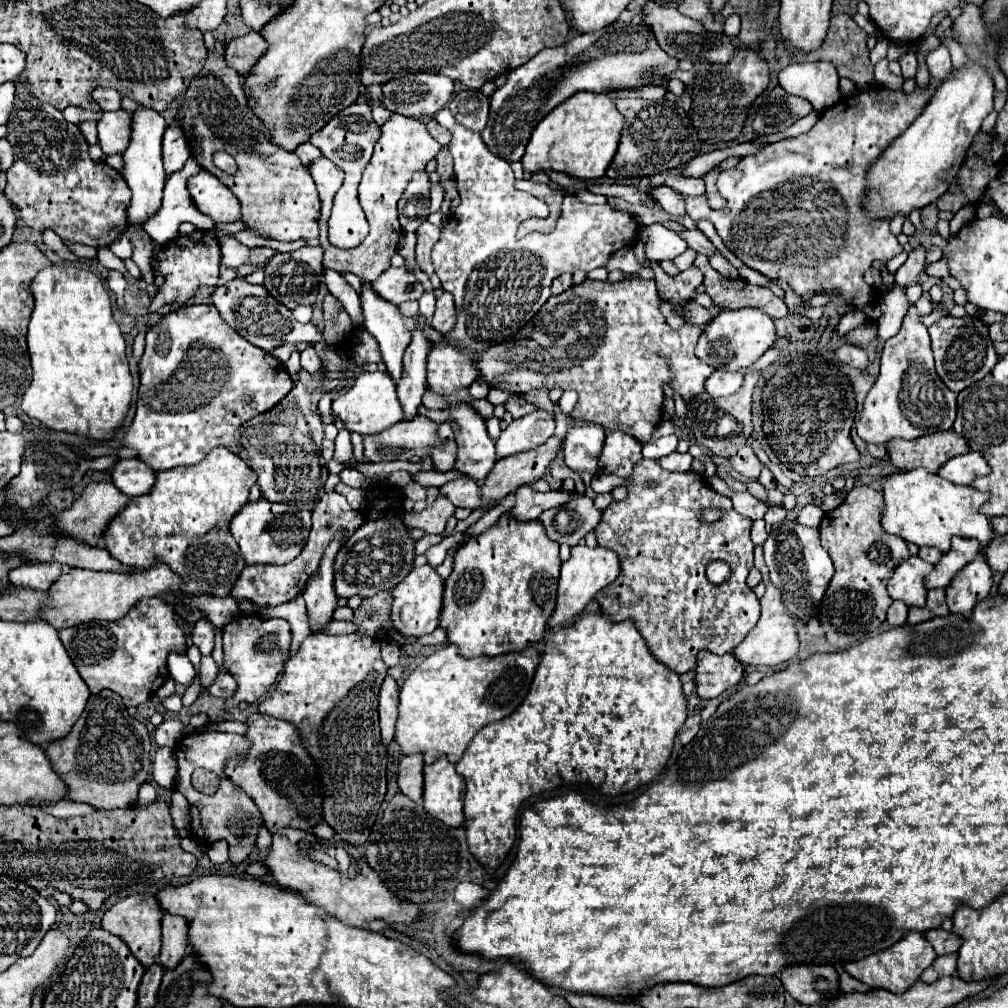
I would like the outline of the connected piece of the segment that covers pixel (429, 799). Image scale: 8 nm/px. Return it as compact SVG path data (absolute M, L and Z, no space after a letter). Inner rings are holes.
M439 757L433 765L425 767L423 803L429 815L437 817L449 827L459 827L463 819L465 779L457 775L455 767Z

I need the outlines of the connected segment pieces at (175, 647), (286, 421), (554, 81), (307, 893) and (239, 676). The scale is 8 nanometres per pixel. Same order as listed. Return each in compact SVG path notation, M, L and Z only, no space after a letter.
M143 597L119 621L93 621L77 627L61 629L59 637L67 649L73 665L77 667L91 693L111 689L121 695L125 707L145 703L169 677L167 655L169 651L185 653L185 633L177 623L171 605L159 597Z
M297 383L279 405L241 425L241 443L251 457L249 465L259 475L257 483L265 499L275 503L291 503L307 497L307 509L311 511L315 489L319 489L321 495L329 473L321 455L323 423L315 409L323 393L323 389L309 393L301 383Z
M615 23L595 33L577 35L563 47L543 49L537 57L533 57L533 61L513 69L505 85L495 89L489 99L489 123L481 137L493 155L509 163L521 161L533 129L559 103L579 91L605 93L607 89L641 87L641 75L647 71L647 63L677 63L677 59L663 53L655 35L641 23Z
M287 827L273 835L271 853L263 863L271 869L271 875L281 887L301 893L307 901L327 909L327 915L339 919L341 923L349 927L367 929L367 923L375 919L381 919L387 923L403 923L403 925L411 925L413 921L421 919L423 909L419 909L415 903L397 901L397 897L389 893L381 877L377 877L377 873L369 869L363 853L357 847L353 851L355 853L355 875L351 877L339 871L337 861L335 861L335 849L343 845L347 843L343 843L341 839L325 841L325 839L319 839L317 835Z
M243 615L223 627L223 653L225 669L237 679L237 693L227 699L229 709L237 707L241 701L255 703L263 697L269 687L277 681L283 665L289 657L291 627L285 619L261 619L257 615Z

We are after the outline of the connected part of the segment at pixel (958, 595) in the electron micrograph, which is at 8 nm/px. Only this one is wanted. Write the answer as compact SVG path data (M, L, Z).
M979 555L975 561L965 565L965 569L957 573L957 577L953 577L953 585L945 589L951 613L969 617L973 607L989 595L991 585L993 585L991 569L987 561Z

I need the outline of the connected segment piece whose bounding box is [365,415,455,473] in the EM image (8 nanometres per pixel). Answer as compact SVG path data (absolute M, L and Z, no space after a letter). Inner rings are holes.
M417 415L413 417L413 421L401 421L389 429L385 429L383 433L379 435L367 435L365 437L365 457L367 461L393 461L393 459L401 459L401 461L409 461L411 457L431 457L431 461L435 463L435 467L445 473L453 467L455 463L455 443L453 441L439 441L437 437L437 423L423 417L423 415Z

